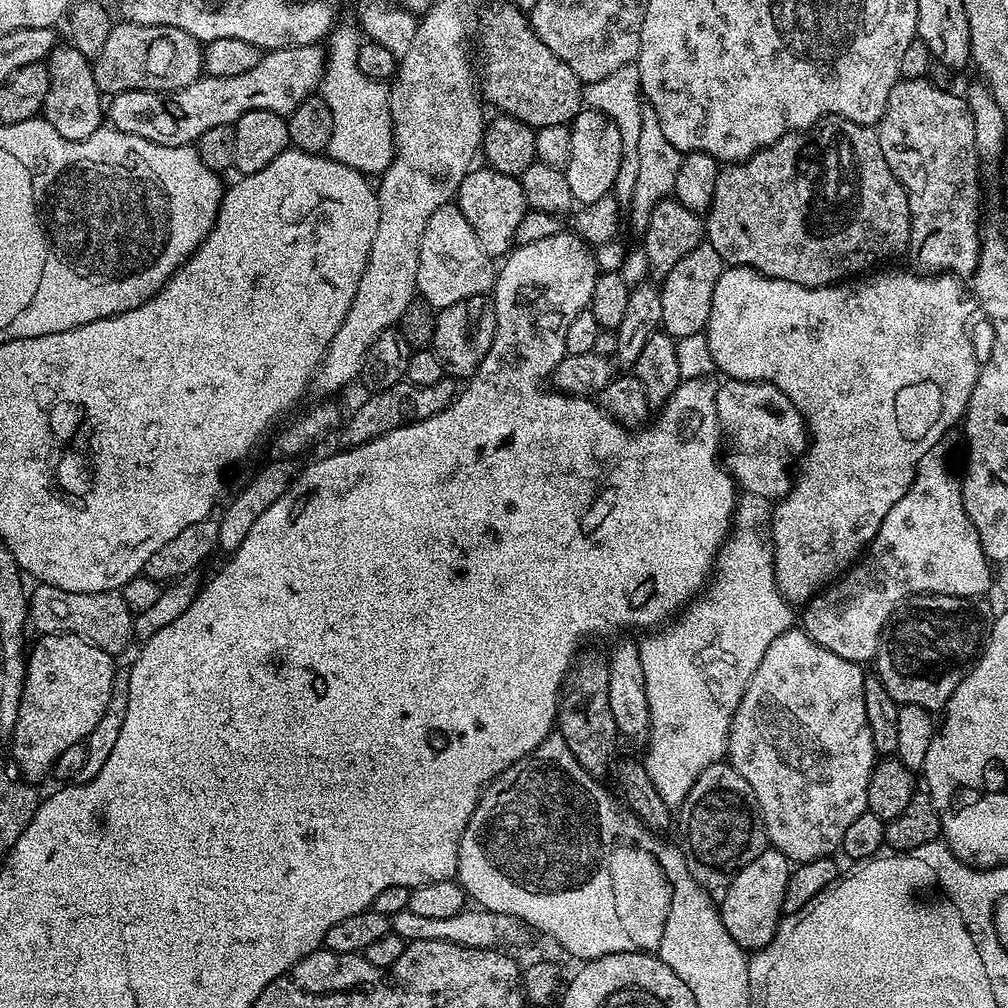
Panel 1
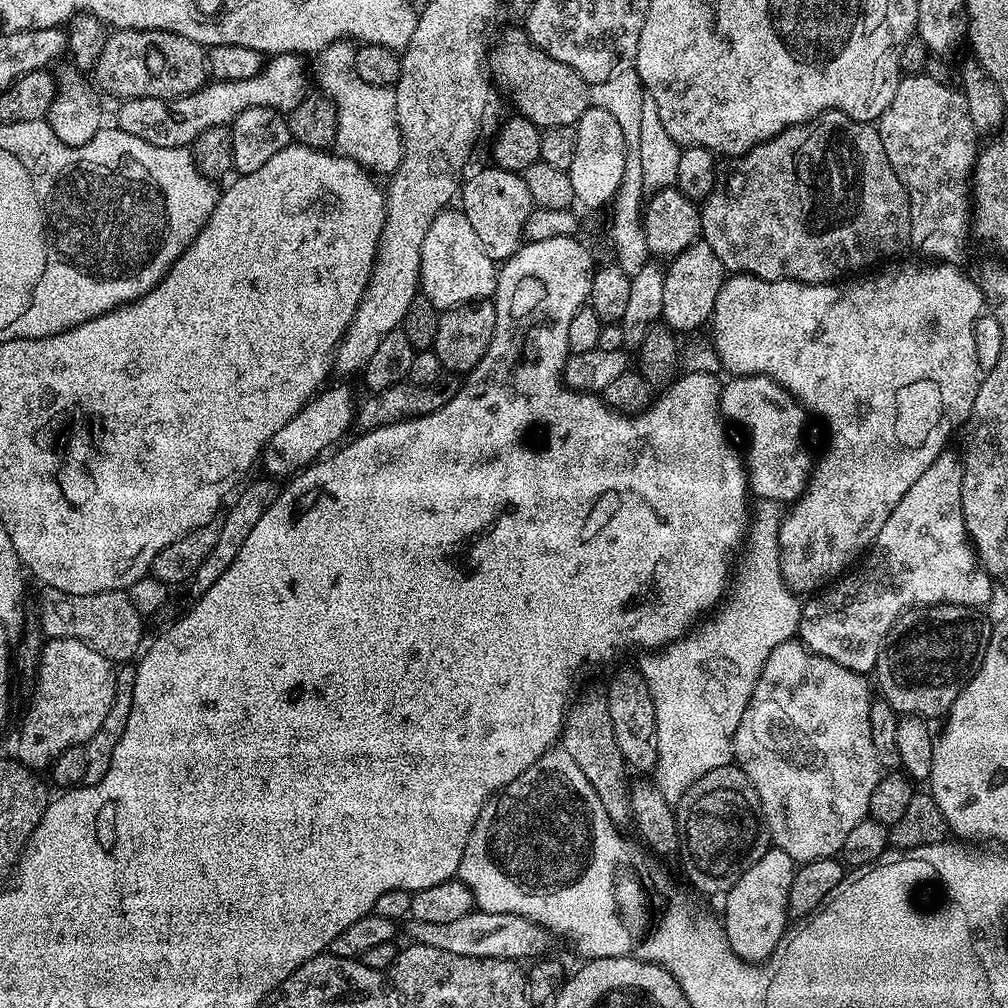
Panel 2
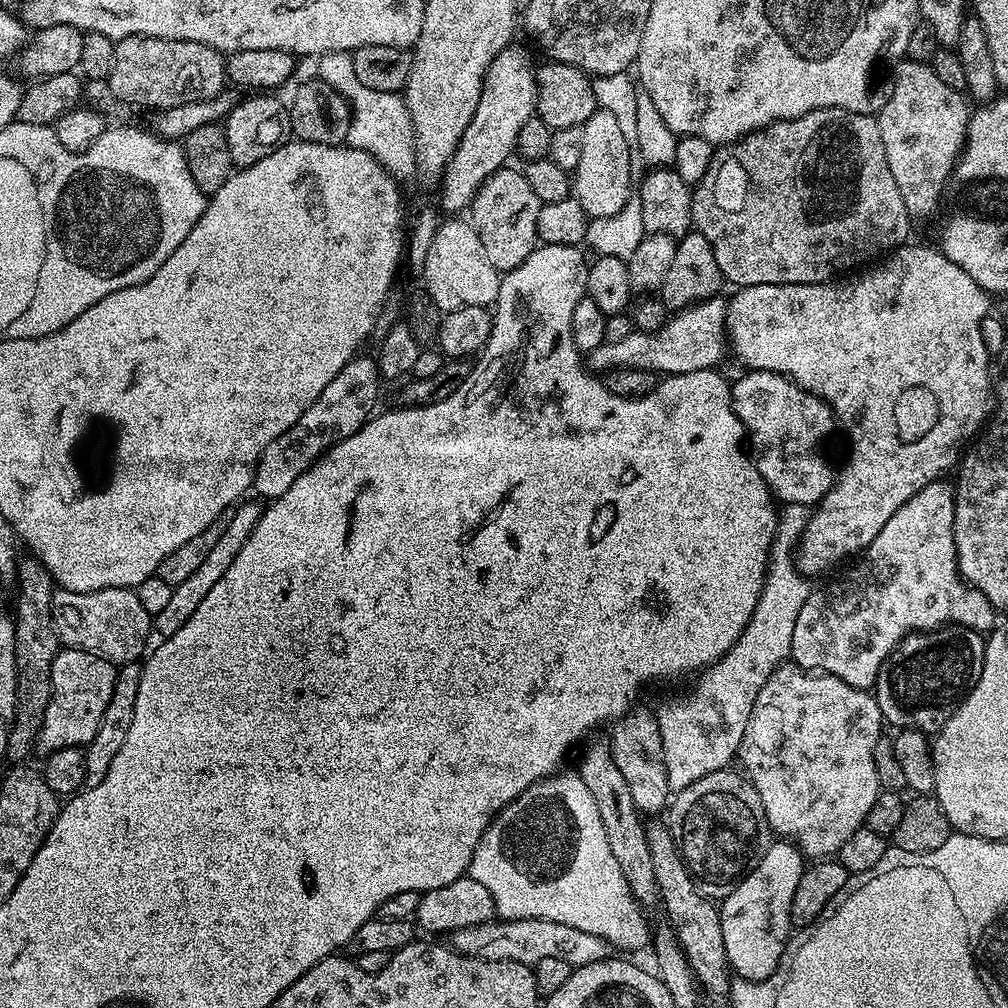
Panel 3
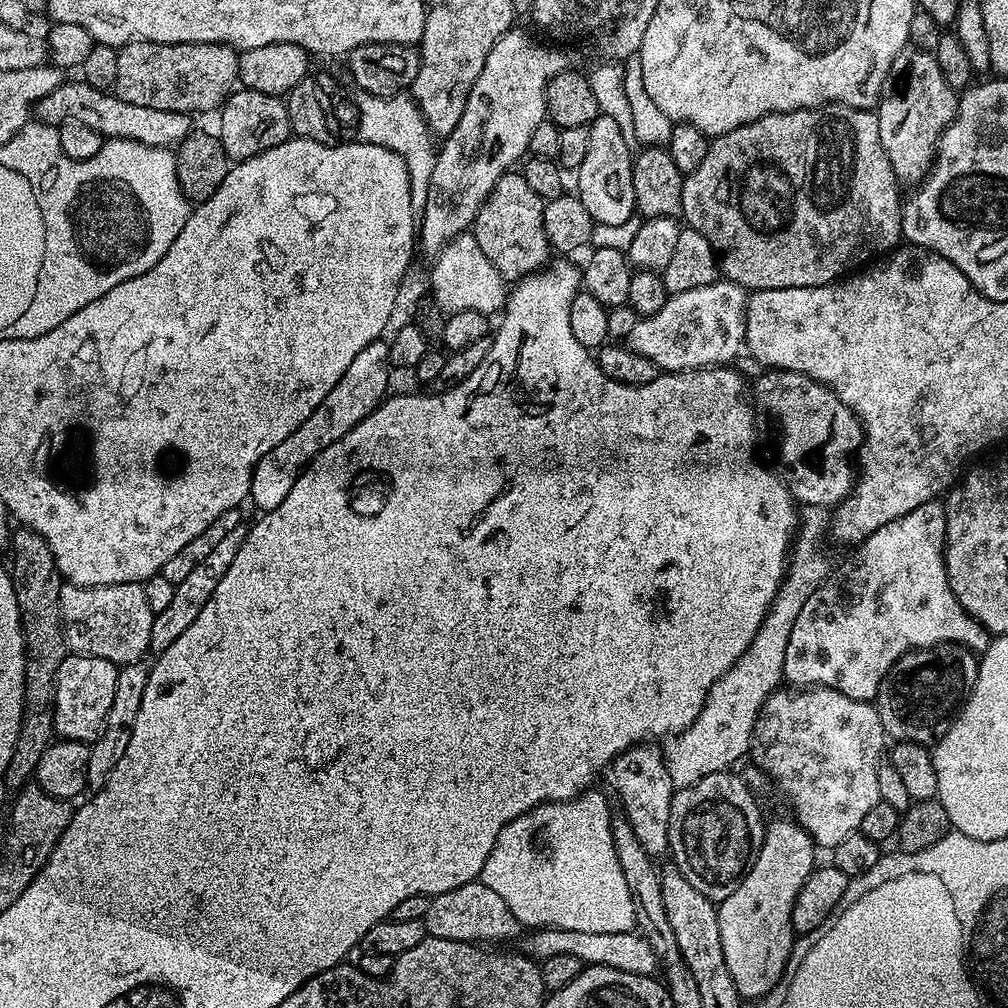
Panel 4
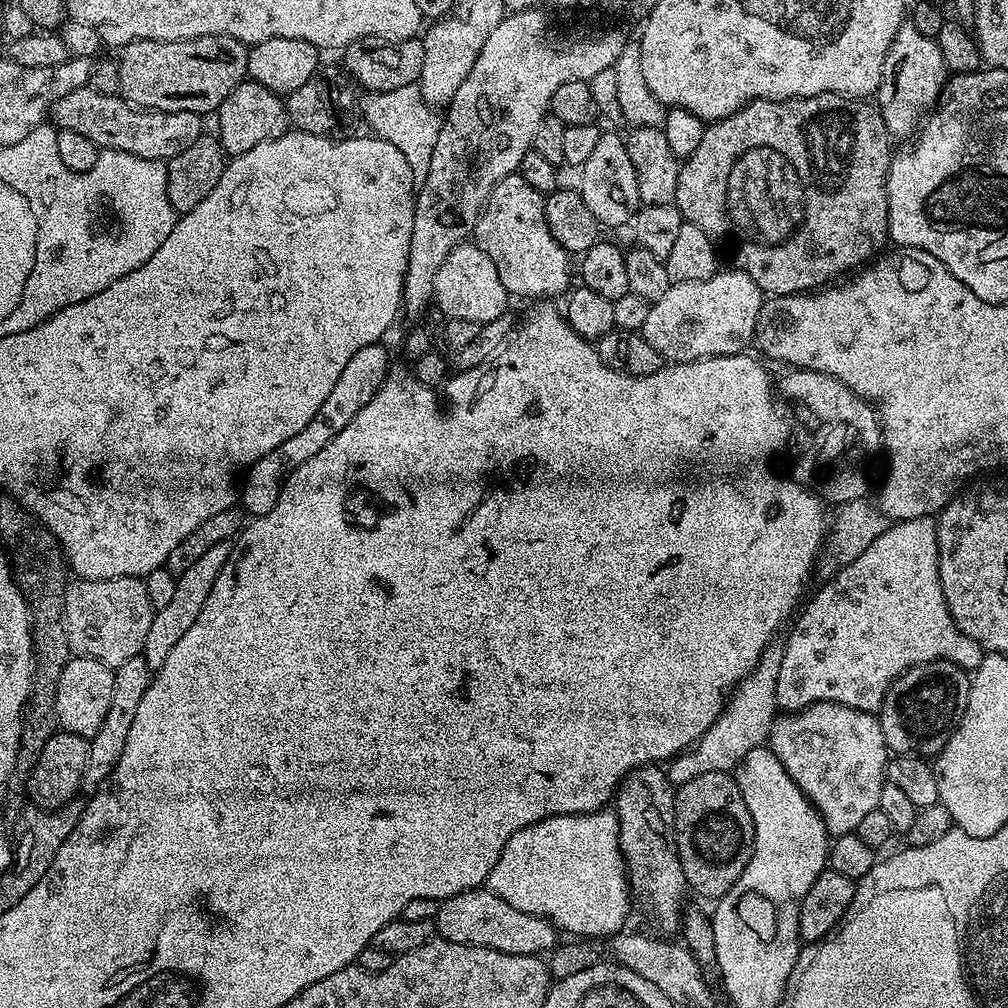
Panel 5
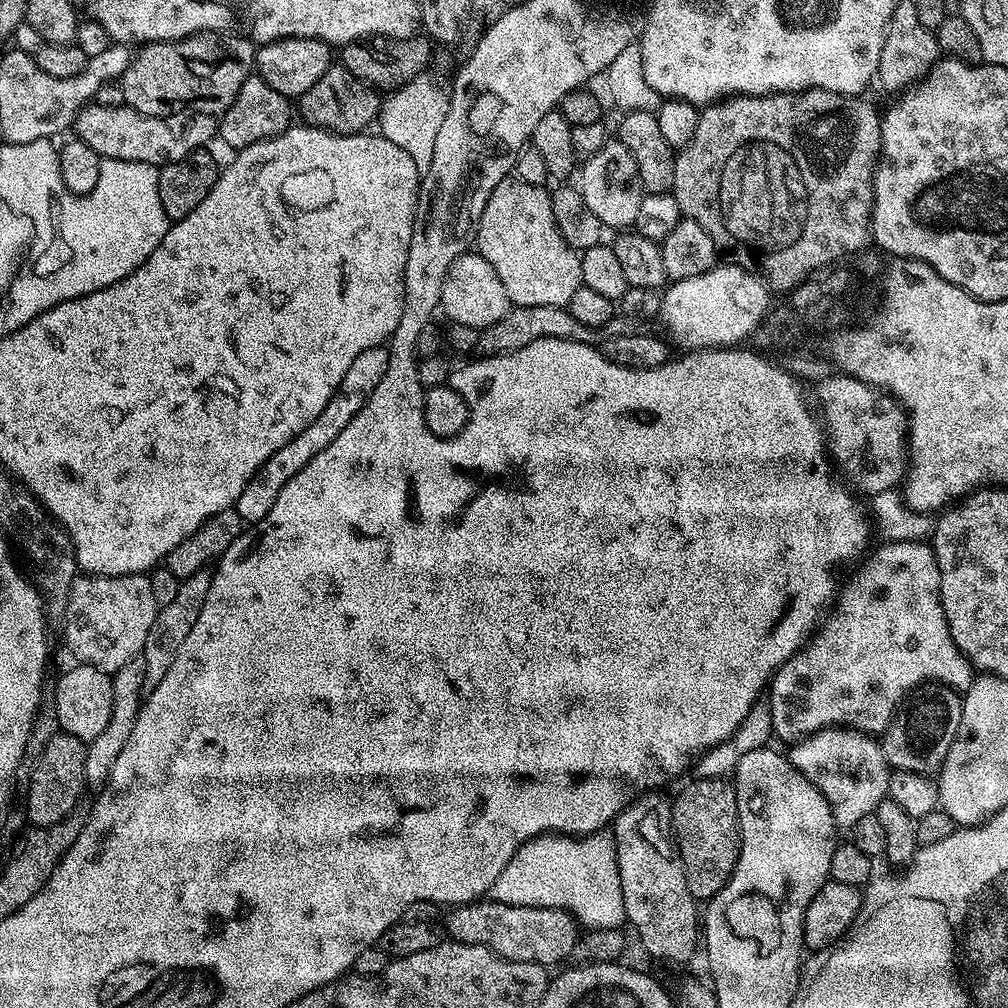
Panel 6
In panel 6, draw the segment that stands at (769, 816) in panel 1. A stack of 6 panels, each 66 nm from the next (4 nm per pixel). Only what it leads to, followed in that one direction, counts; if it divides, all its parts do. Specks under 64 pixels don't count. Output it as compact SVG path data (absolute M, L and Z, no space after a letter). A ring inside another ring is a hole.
M831 726L809 732L791 745L793 766L824 795L832 817L841 829L850 830L854 822L873 815L888 795L890 771L879 739L849 726Z

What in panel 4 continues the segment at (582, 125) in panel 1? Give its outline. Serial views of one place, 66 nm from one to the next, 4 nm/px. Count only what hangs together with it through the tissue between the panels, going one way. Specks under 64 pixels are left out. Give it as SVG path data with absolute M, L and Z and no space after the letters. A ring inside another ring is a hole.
M603 114L597 116L590 130L590 150L580 168L575 169L575 195L580 197L582 206L590 210L590 218L596 224L618 224L626 222L634 216L634 188L616 188L616 180L604 180L608 176L608 168L616 168L616 172L632 172L632 157L634 152L627 148L622 138L621 127L614 120Z

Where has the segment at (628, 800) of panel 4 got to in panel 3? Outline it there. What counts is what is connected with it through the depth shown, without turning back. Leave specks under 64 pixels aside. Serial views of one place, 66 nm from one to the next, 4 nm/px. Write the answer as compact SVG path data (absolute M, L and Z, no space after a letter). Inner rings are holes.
M637 707L615 721L611 729L610 743L614 764L618 766L630 794L634 797L634 806L641 814L665 811L670 800L666 762L664 761L664 735L660 732L660 721L646 709Z

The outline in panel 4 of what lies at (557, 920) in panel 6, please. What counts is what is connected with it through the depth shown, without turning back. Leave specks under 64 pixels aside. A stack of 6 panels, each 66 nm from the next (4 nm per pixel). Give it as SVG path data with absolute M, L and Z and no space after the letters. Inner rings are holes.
M479 879L431 897L423 921L427 935L467 944L488 942L484 940L508 940L511 936L519 937L522 932L521 924L514 914L510 914L510 906L506 906L506 902L502 902L502 898L498 898L498 894L494 894L490 886L480 883Z

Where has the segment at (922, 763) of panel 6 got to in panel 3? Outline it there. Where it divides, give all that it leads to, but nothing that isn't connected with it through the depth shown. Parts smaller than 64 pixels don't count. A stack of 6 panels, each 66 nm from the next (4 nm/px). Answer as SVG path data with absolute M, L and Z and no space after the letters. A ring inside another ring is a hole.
M946 624L943 628L934 628L922 632L909 632L900 645L884 659L880 672L876 675L874 695L880 707L881 717L893 724L893 729L917 728L925 734L935 734L944 727L944 723L956 713L956 708L976 684L982 674L985 637L973 628L964 628L961 624Z

